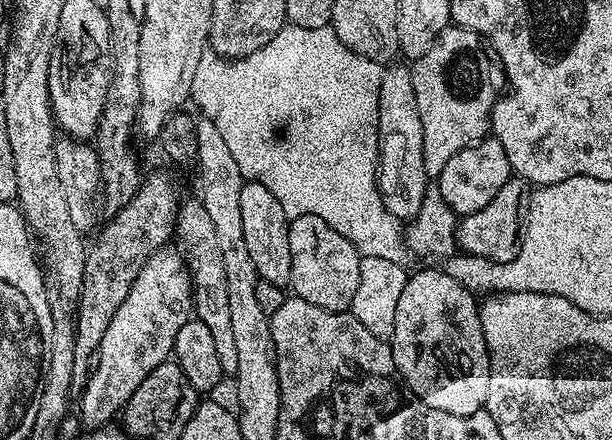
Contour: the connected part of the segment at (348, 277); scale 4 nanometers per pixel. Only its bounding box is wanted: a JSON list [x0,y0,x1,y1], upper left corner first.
[288,215,360,313]

